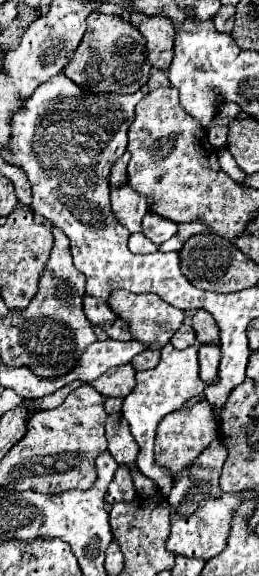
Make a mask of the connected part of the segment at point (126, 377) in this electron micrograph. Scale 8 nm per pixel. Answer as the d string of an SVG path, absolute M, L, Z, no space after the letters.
M130 364L124 366L116 366L110 368L104 376L100 376L96 382L92 382L92 386L102 394L102 396L128 396L134 388L134 376L136 370Z

